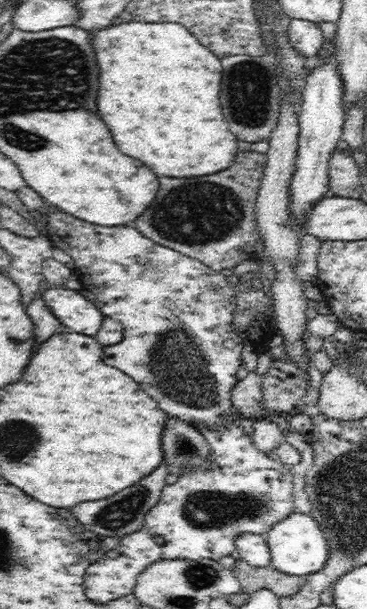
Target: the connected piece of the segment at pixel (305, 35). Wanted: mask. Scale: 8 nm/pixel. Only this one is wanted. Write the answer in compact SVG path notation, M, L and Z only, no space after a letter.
M292 19L287 32L289 45L306 59L317 55L326 40L317 24L308 20Z

